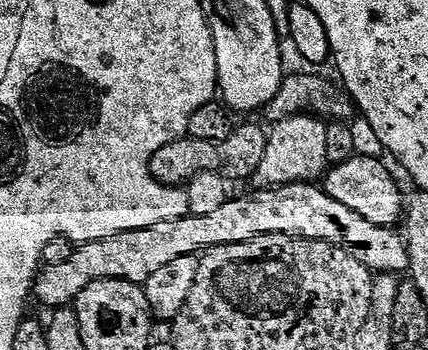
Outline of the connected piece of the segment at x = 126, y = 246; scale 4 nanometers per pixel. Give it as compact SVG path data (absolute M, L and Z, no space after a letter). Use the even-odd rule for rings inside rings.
M295 182L290 186L256 188L253 191L253 194L244 194L241 198L229 197L222 208L208 216L175 218L150 228L118 232L97 242L77 245L69 258L37 273L35 301L37 298L42 305L51 308L68 308L75 303L82 288L90 288L90 284L98 280L126 280L143 284L179 257L200 256L216 246L253 242L262 236L286 236L334 244L334 248L350 252L358 264L376 274L400 276L407 271L408 245L399 229L370 224L365 217L332 199L319 185Z

